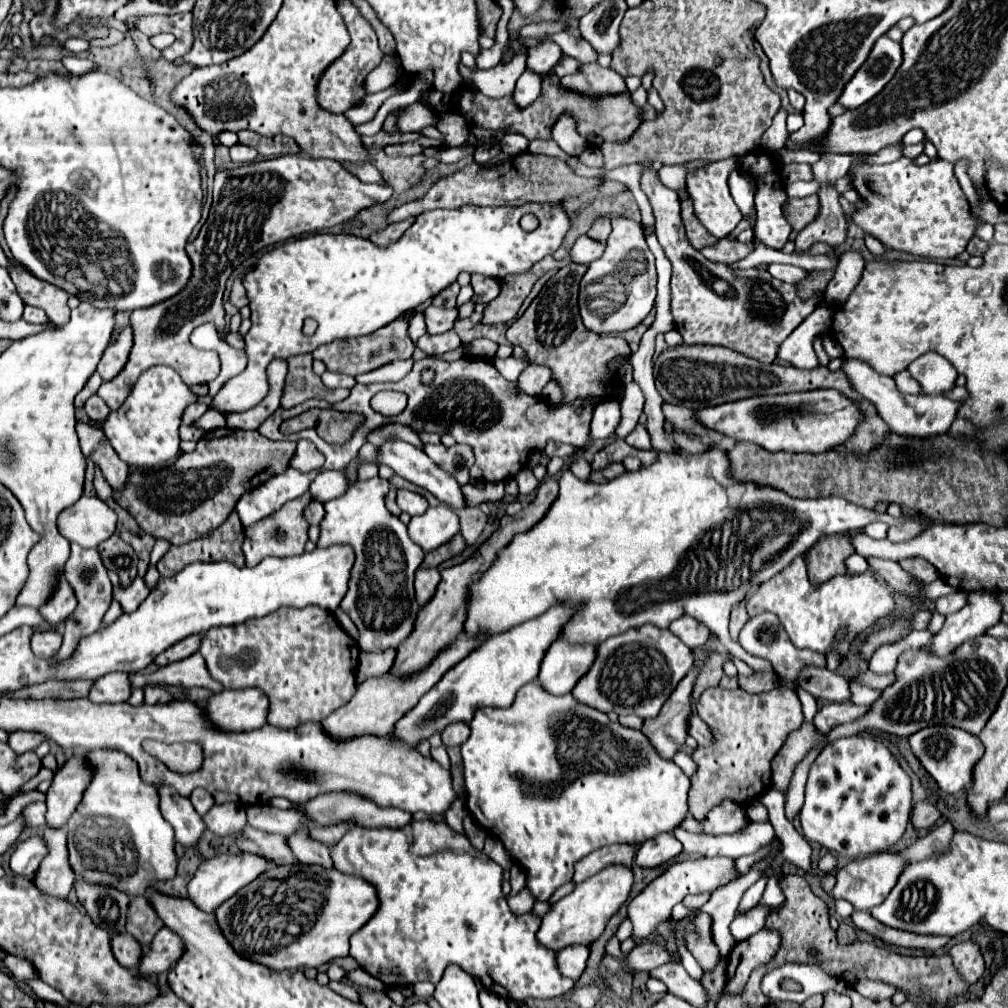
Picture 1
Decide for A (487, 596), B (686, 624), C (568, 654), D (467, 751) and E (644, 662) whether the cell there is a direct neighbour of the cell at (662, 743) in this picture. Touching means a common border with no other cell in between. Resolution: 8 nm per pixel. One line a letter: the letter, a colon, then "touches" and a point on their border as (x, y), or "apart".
A: touches (718, 638)
B: touches (703, 644)
C: apart
D: touches (654, 747)
E: touches (674, 688)

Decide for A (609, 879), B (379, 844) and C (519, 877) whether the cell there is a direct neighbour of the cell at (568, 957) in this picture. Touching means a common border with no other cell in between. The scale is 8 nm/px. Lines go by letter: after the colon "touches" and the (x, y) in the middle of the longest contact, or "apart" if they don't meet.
A: touches (573, 944)
B: touches (561, 972)
C: apart

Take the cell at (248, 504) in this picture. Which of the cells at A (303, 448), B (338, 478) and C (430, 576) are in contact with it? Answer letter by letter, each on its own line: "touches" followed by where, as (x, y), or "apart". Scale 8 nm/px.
A: touches (303, 471)
B: touches (311, 481)
C: apart

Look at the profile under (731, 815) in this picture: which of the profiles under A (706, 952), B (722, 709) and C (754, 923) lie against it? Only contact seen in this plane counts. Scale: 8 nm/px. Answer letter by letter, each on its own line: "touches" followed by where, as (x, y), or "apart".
A: apart
B: touches (714, 806)
C: apart

